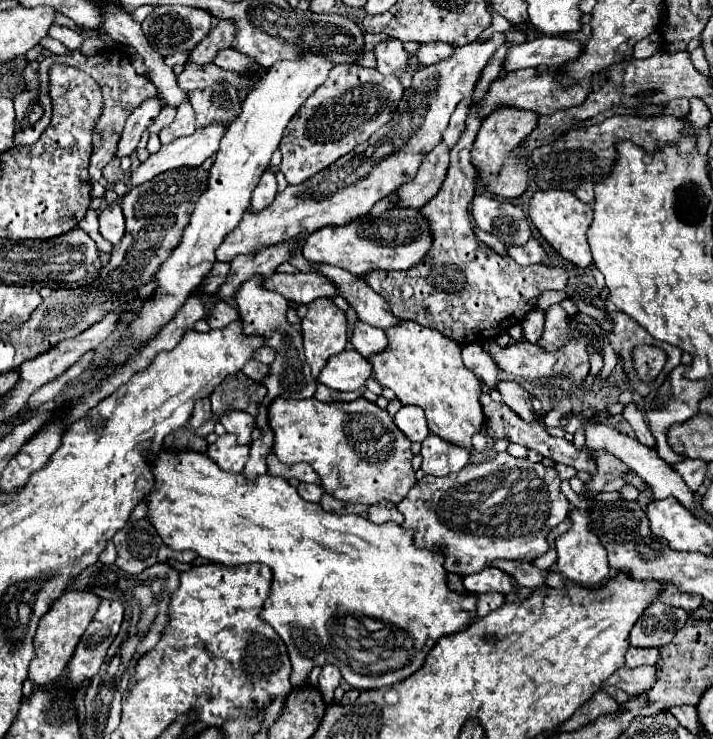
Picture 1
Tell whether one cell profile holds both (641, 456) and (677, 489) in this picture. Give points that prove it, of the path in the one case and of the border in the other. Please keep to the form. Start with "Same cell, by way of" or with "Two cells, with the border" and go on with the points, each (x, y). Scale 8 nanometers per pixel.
Same cell, by way of (655, 477)

